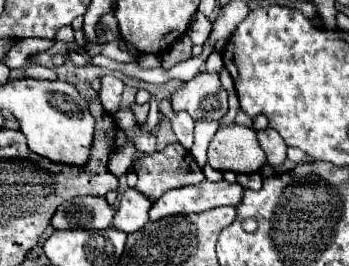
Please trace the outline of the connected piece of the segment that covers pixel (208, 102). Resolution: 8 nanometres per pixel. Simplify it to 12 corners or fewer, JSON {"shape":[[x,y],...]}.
{"shape":[[200,73],[172,95],[176,113],[218,121],[228,93],[218,75]]}

